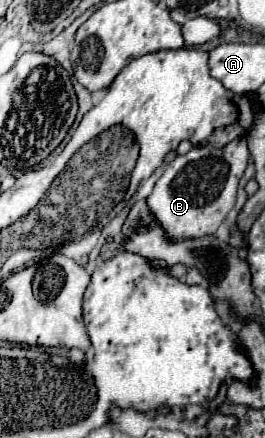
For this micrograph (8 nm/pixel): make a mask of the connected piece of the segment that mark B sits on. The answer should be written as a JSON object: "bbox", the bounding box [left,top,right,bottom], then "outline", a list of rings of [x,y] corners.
{"bbox":[149,138,249,240],"outline":[[[237,138],[219,150],[191,148],[185,156],[171,160],[163,168],[149,196],[149,208],[165,228],[167,238],[185,240],[213,234],[235,204],[239,180],[247,162],[249,150],[243,138]]]}

